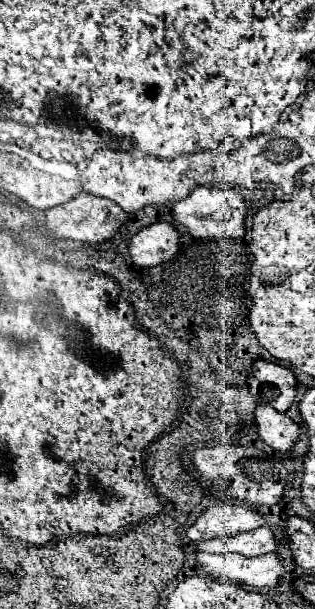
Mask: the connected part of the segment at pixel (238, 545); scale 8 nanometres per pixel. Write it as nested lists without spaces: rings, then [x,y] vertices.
[[[260,527],[242,535],[234,535],[230,539],[210,539],[206,543],[196,543],[196,547],[198,551],[208,553],[240,553],[246,557],[256,557],[276,551],[278,539],[270,527]]]

